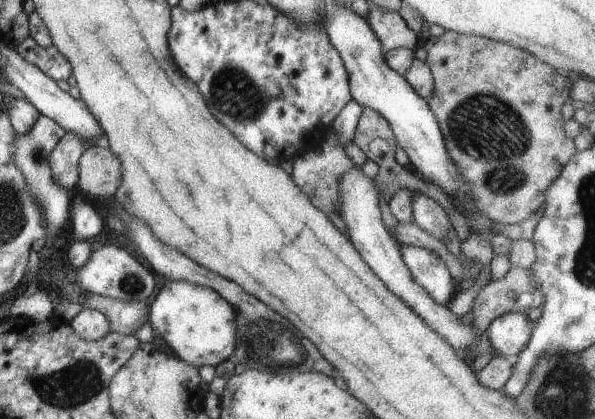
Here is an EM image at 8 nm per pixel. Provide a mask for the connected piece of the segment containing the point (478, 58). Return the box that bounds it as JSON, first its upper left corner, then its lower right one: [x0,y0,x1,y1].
[424,30,578,225]

